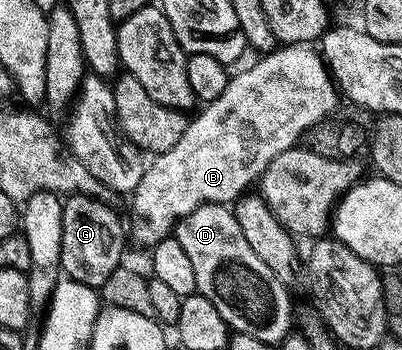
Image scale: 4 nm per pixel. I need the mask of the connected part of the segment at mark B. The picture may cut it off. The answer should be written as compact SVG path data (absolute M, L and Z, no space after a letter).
M311 44L280 45L255 59L249 69L229 76L226 91L189 120L182 139L170 151L151 158L142 183L130 197L133 211L140 216L130 225L131 240L151 247L169 236L176 223L199 205L235 202L259 182L282 151L297 148L305 131L337 109L336 83Z

